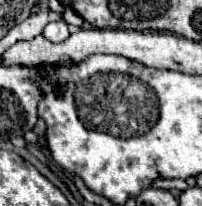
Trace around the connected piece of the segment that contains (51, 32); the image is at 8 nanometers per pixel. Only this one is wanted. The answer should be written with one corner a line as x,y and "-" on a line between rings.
55,21
55,23
49,23
43,31
43,37
53,41
53,43
59,43
59,41
65,41
69,37
69,29
67,29
67,23
65,21

